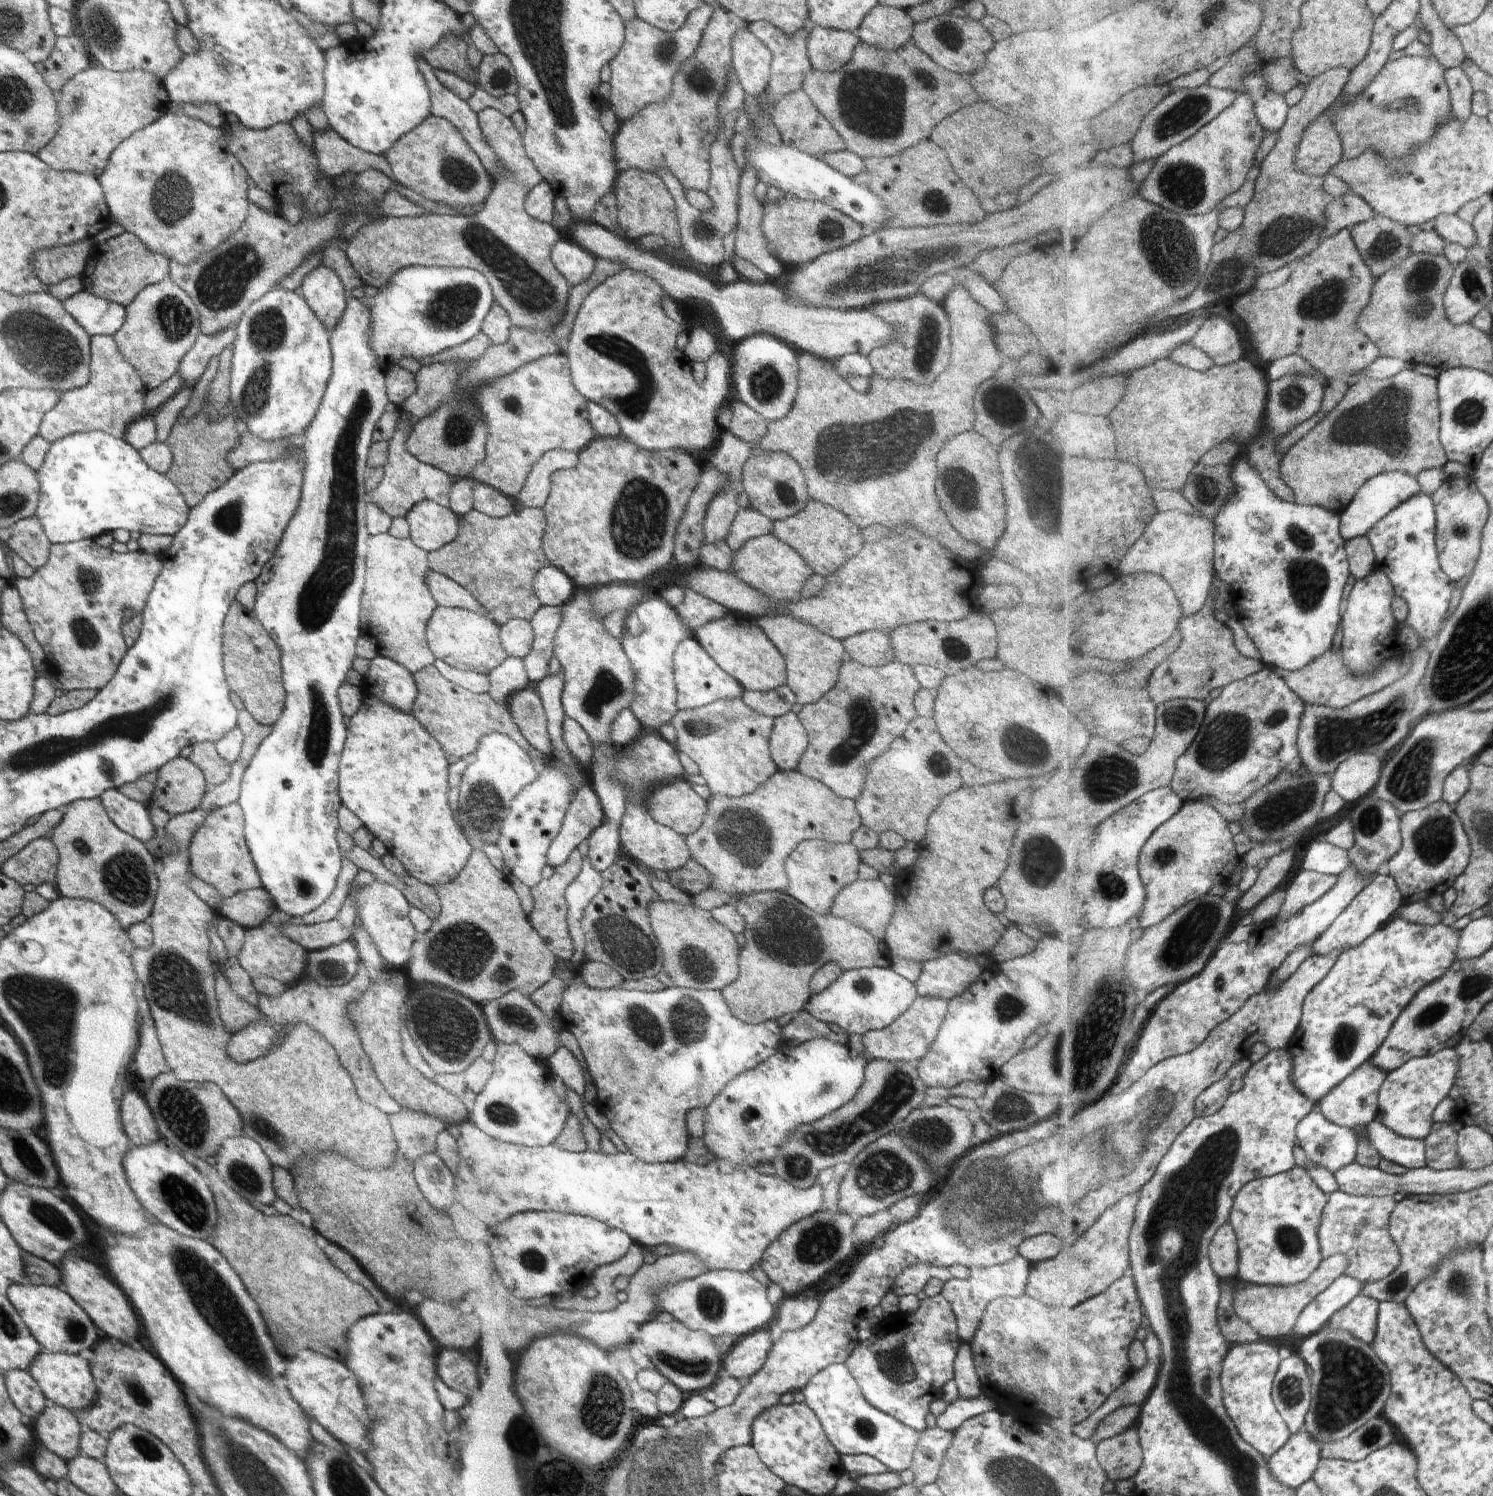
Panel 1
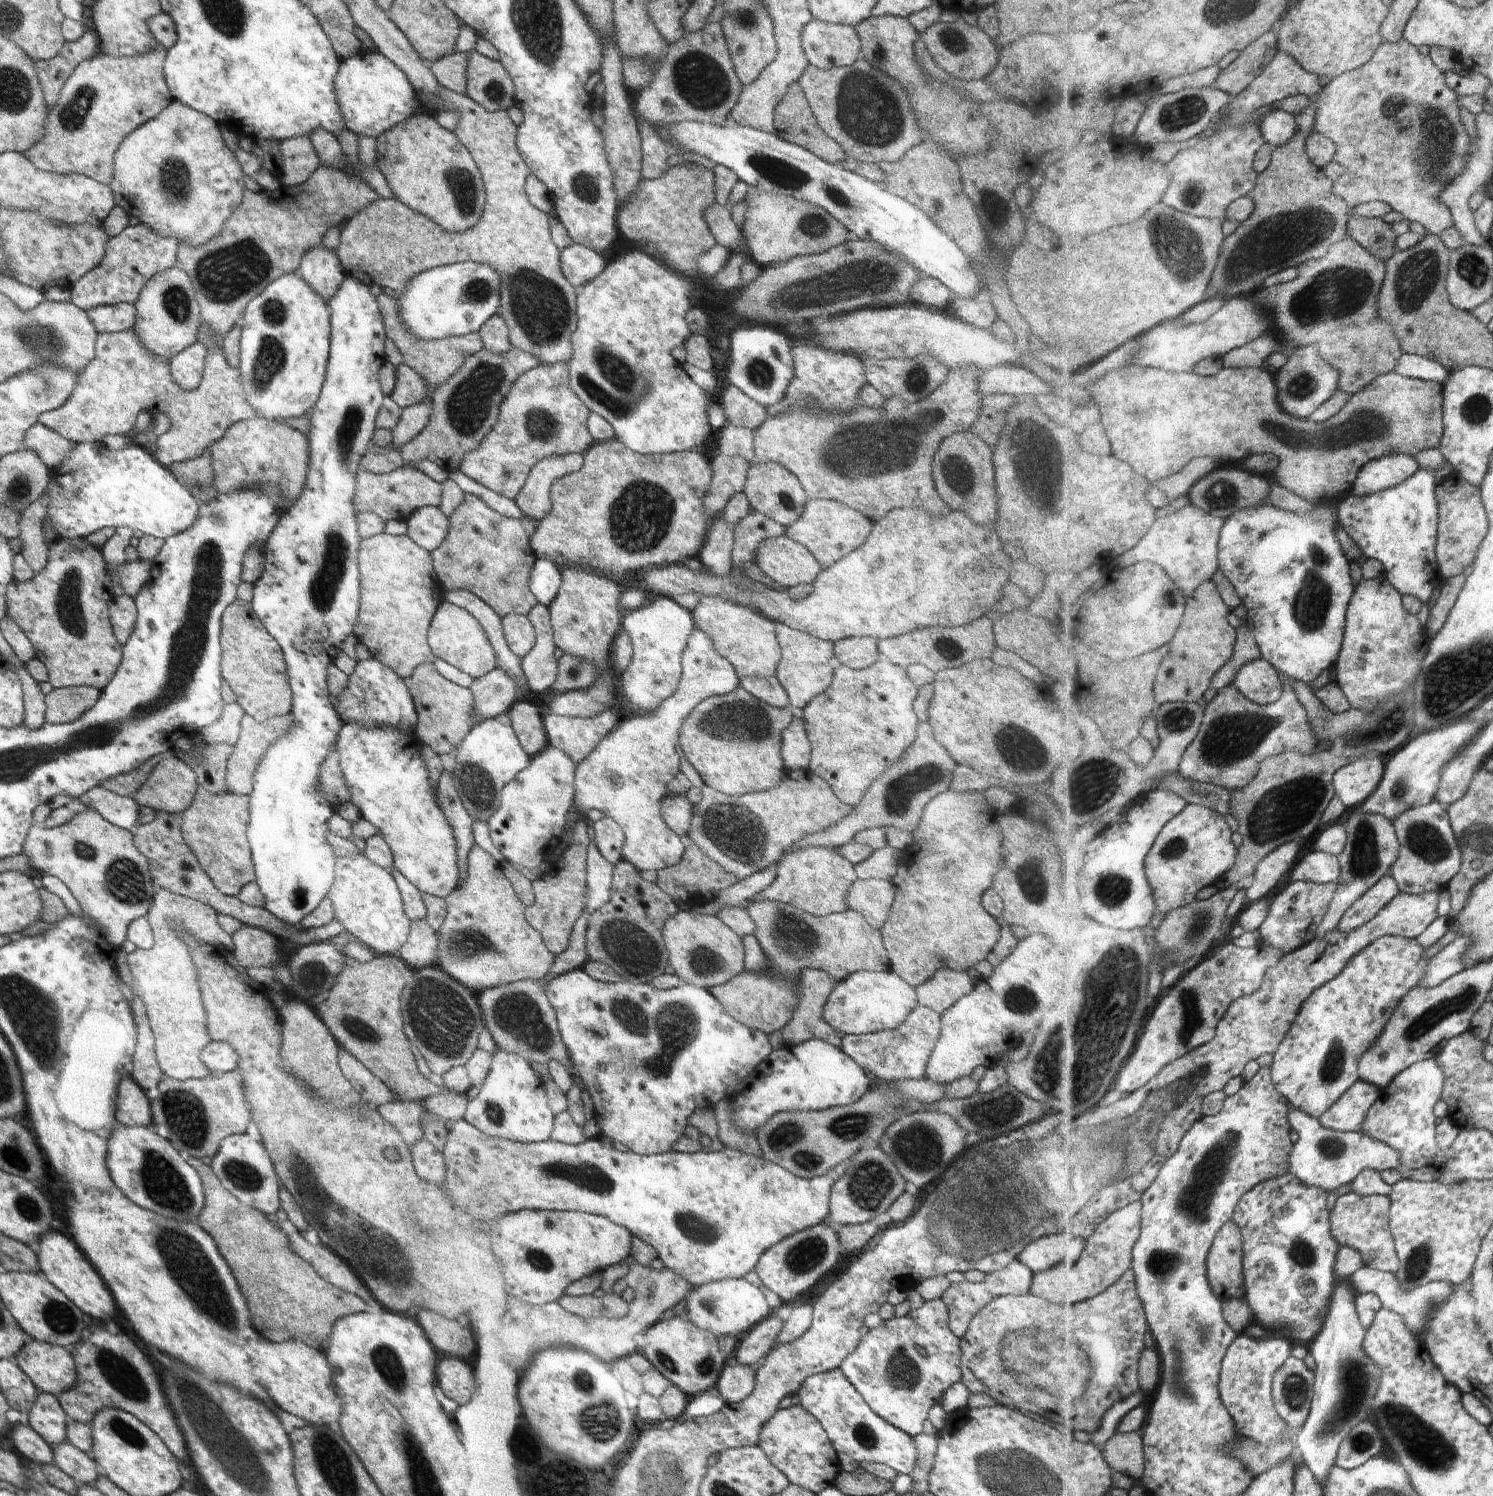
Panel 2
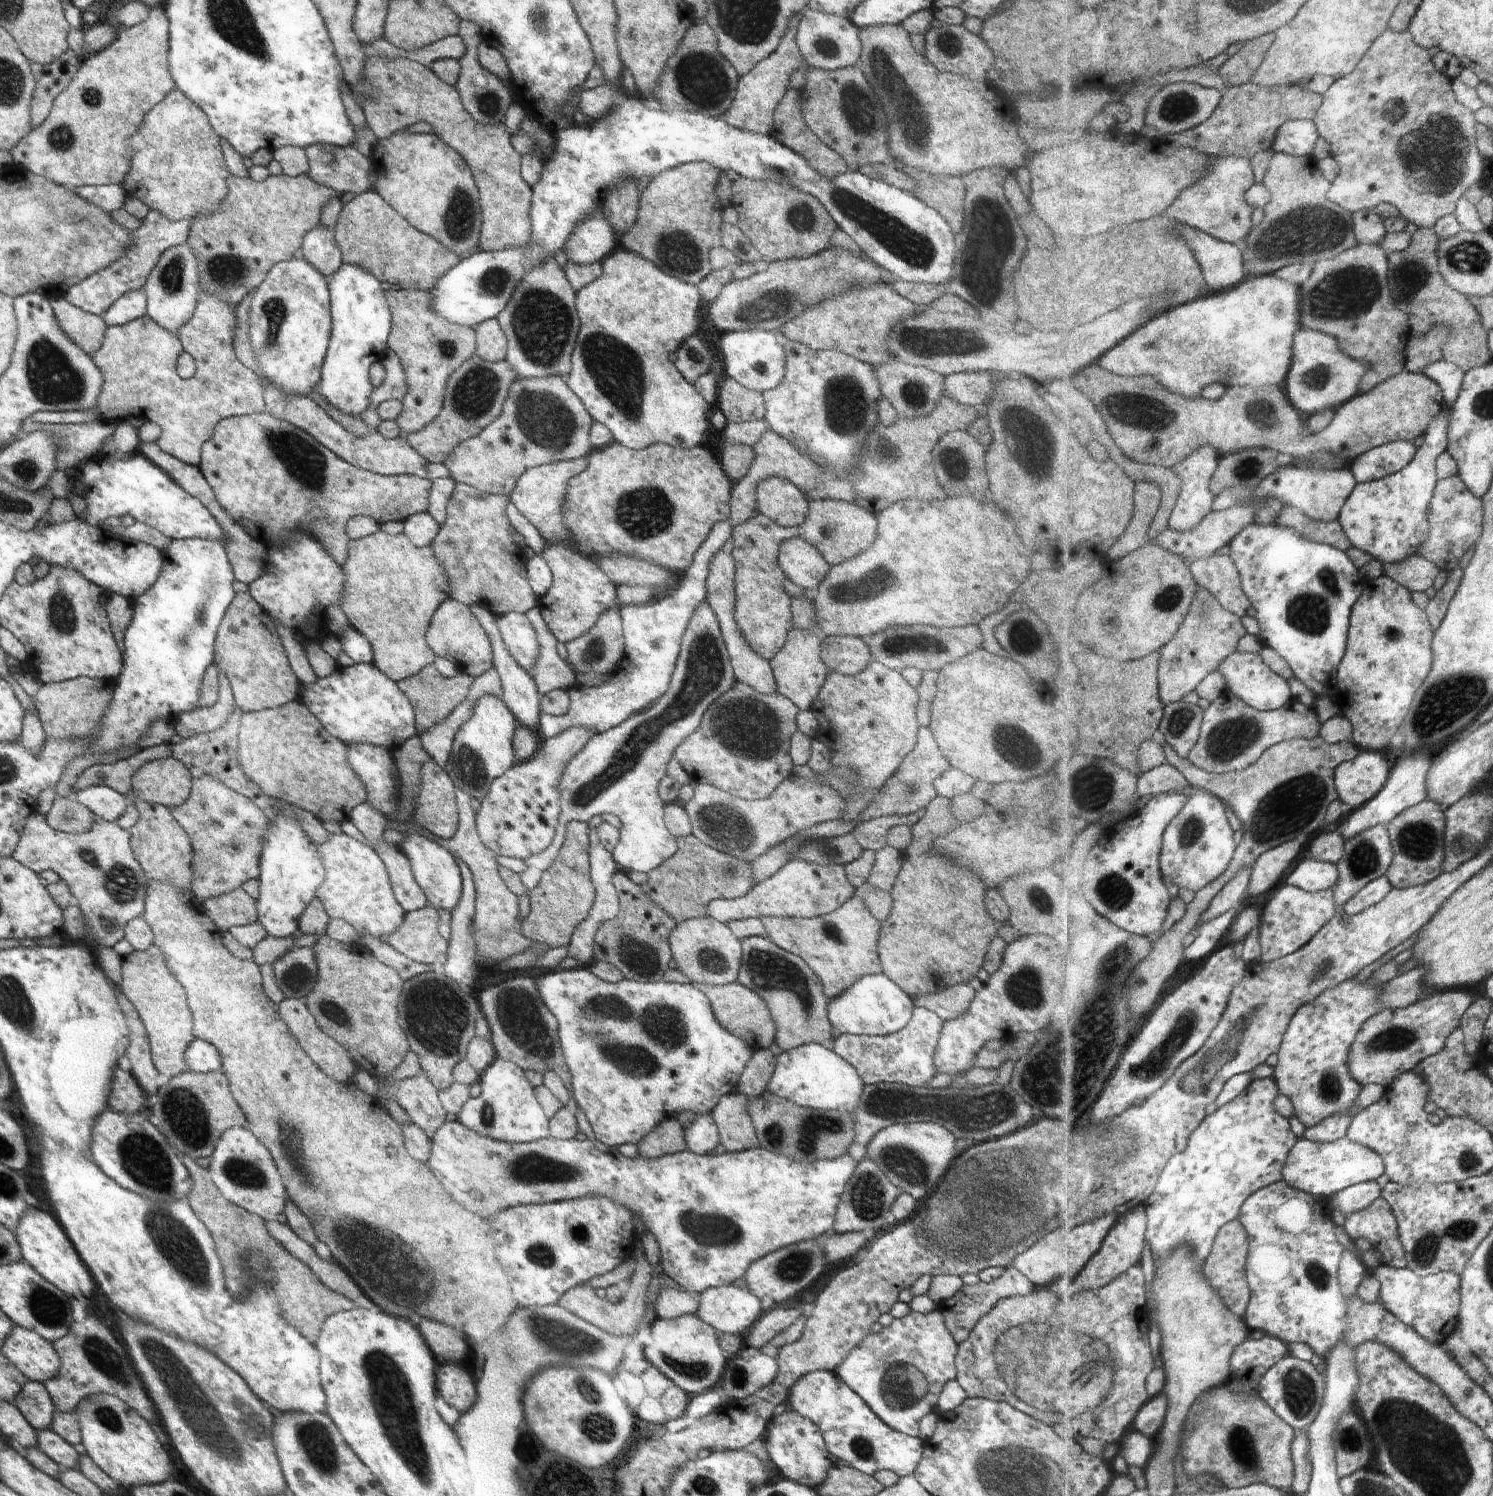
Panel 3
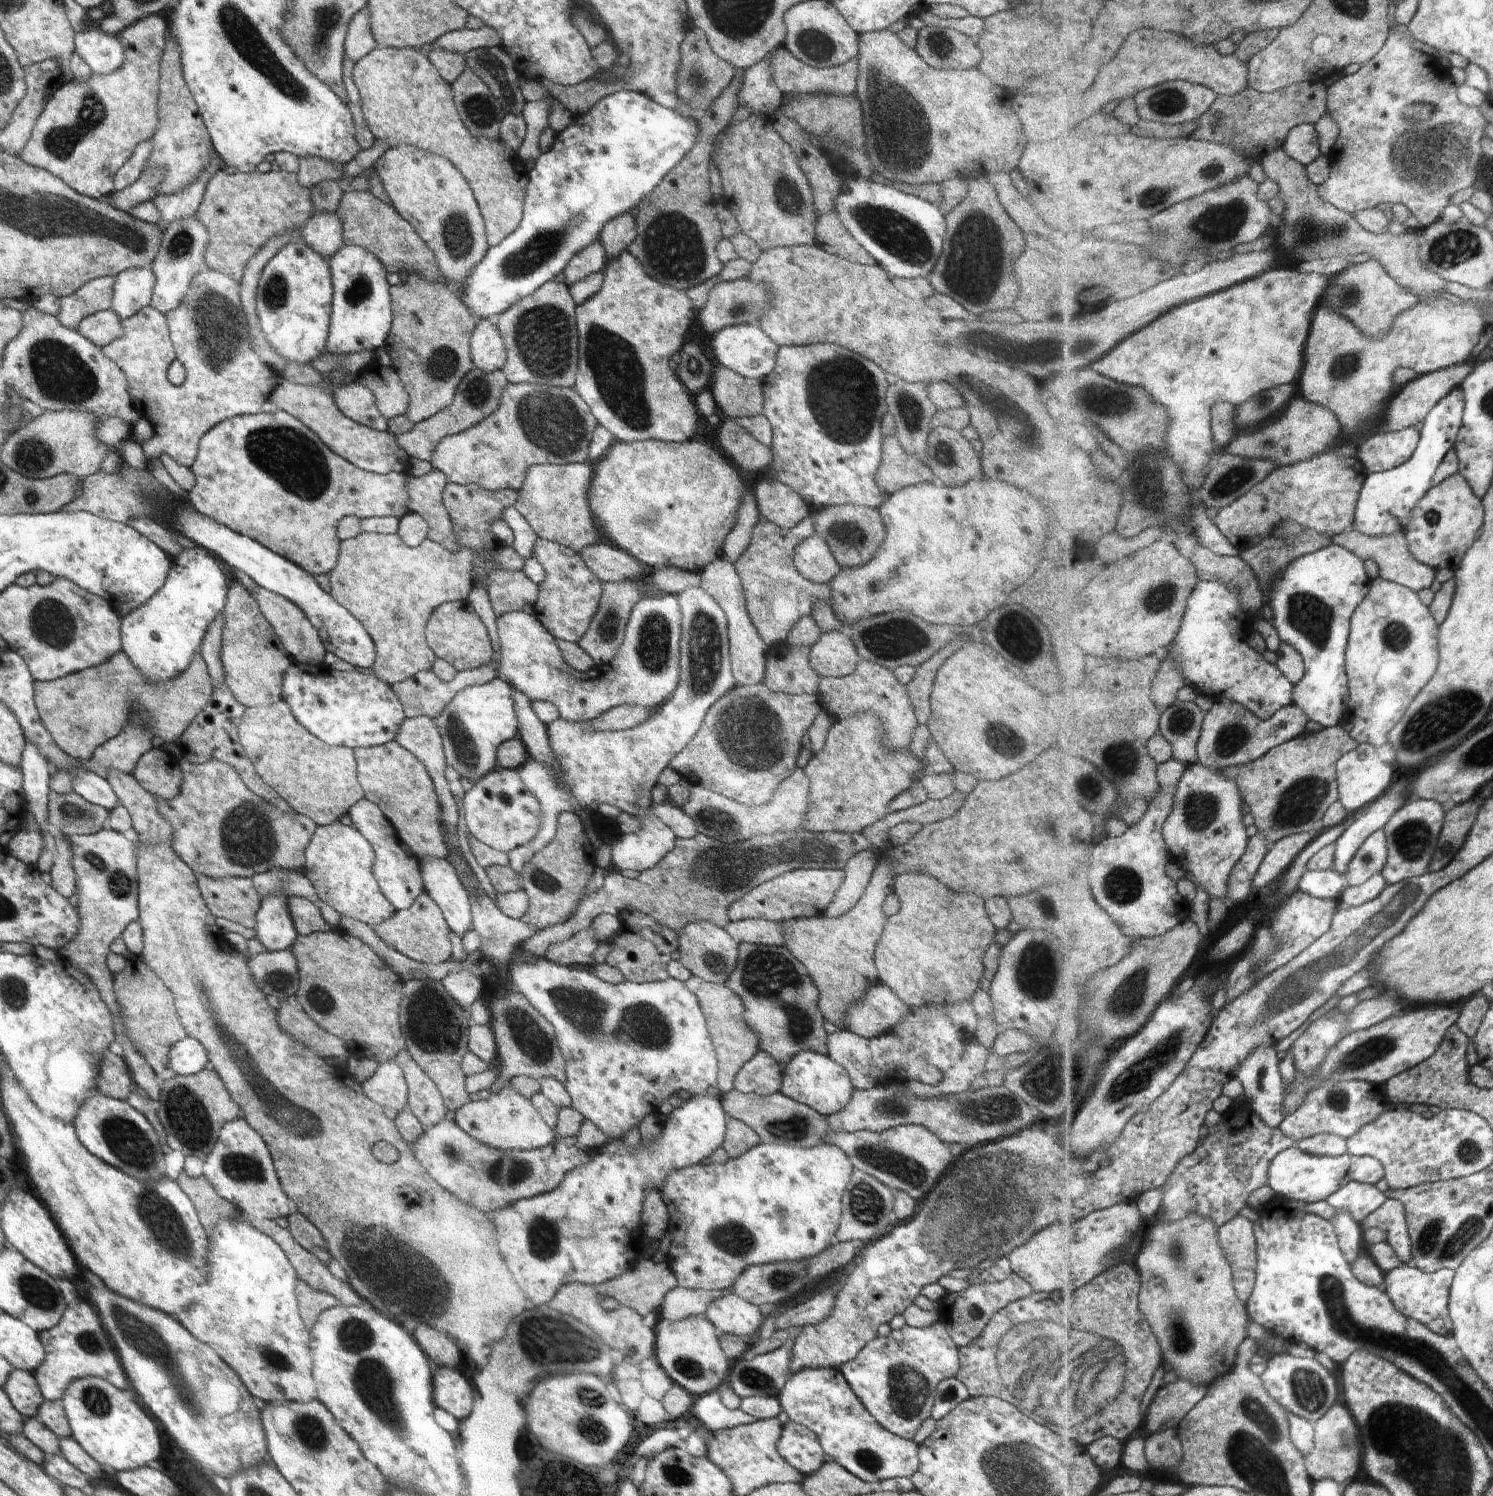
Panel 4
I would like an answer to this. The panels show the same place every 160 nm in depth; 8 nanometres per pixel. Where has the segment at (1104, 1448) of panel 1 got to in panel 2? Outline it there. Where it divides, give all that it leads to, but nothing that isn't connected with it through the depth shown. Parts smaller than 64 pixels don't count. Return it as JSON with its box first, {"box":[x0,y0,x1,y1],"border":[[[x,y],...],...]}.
{"box":[1103,1431,1147,1480],"border":[[[1143,1431],[1116,1433],[1103,1449],[1114,1471],[1142,1480],[1147,1471],[1147,1448]]]}

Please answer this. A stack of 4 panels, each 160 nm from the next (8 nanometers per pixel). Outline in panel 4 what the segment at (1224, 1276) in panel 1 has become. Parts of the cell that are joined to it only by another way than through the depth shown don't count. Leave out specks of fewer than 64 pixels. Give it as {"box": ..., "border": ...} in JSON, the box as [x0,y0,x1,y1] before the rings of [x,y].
{"box":[1220,1216,1258,1305],"border":[[[1238,1216],[1220,1230],[1220,1244],[1234,1270],[1235,1286],[1240,1300],[1248,1305],[1257,1284],[1258,1238],[1256,1224]]]}

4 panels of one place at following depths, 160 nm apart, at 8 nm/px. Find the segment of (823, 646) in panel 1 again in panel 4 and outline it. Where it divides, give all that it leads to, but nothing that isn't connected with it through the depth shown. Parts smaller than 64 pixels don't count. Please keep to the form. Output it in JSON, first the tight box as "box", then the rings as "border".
{"box":[764,646,819,695],"border":[[[771,646],[766,658],[764,685],[773,692],[817,695],[819,676],[808,664],[808,646]]]}

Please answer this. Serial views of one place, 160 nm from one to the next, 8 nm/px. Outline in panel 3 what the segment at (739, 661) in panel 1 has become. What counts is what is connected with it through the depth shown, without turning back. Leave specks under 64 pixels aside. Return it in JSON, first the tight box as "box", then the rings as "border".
{"box":[731,513,799,661],"border":[[[761,513],[752,516],[748,522],[734,527],[731,535],[731,540],[733,541],[731,554],[735,563],[736,602],[734,602],[734,619],[736,620],[736,626],[740,628],[744,640],[748,642],[748,646],[750,646],[756,654],[760,654],[761,658],[768,661],[772,660],[784,647],[788,638],[788,632],[793,628],[793,598],[788,596],[784,591],[783,582],[785,579],[788,579],[788,576],[784,574],[784,570],[782,570],[780,564],[778,564],[778,550],[780,550],[780,544],[782,544],[784,540],[792,540],[792,538],[798,538],[799,536],[799,527],[784,528],[770,520],[770,518],[763,516]]]}

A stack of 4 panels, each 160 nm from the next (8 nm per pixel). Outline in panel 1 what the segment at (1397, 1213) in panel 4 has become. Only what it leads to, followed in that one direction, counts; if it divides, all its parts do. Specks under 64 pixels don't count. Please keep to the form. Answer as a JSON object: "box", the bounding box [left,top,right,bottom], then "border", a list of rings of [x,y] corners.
{"box":[1320,1189,1403,1283],"border":[[[1341,1189],[1334,1192],[1327,1211],[1324,1212],[1323,1230],[1320,1232],[1320,1241],[1323,1245],[1324,1257],[1329,1258],[1336,1254],[1346,1254],[1352,1260],[1351,1267],[1346,1274],[1360,1278],[1364,1282],[1376,1283],[1390,1277],[1403,1264],[1403,1253],[1391,1234],[1391,1217],[1398,1206],[1394,1196],[1376,1197],[1371,1195],[1350,1195]]]}

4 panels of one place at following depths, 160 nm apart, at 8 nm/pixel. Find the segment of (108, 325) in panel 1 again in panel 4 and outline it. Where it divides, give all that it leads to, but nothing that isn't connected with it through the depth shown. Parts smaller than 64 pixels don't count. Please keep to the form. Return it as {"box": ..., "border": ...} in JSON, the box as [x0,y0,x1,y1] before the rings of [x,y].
{"box":[111,267,156,320],"border":[[[148,267],[134,268],[120,272],[114,276],[116,284],[114,284],[114,293],[112,294],[111,310],[116,312],[116,316],[120,320],[127,320],[137,314],[142,308],[151,305],[151,298],[154,292],[156,280],[154,272]]]}

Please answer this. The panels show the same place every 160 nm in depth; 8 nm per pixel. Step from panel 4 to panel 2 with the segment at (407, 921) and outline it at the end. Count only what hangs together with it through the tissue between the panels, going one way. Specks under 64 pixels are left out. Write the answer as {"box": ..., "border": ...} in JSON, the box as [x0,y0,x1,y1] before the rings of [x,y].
{"box":[398,921,438,970],"border":[[[424,921],[411,922],[408,940],[401,946],[398,957],[408,962],[414,970],[434,966],[438,937]]]}

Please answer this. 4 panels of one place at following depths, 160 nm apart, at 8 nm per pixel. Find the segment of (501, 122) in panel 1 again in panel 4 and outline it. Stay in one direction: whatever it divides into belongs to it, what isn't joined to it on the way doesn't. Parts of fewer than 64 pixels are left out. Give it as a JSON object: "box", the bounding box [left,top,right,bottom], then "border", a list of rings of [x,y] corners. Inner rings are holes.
{"box":[335,47,578,388],"border":[[[378,47],[354,64],[352,80],[360,94],[364,120],[376,140],[387,141],[389,148],[412,144],[424,152],[442,156],[460,172],[468,182],[478,204],[490,247],[500,244],[506,236],[518,228],[529,184],[528,170],[517,154],[508,150],[508,146],[504,146],[500,140],[477,139],[468,132],[468,128],[464,128],[454,104],[451,86],[440,77],[426,54],[414,48]],[[357,190],[343,192],[340,205],[335,211],[340,216],[343,228],[344,245],[356,244],[372,252],[376,258],[380,258],[384,268],[388,273],[399,274],[402,270],[406,272],[416,272],[424,276],[428,282],[442,282],[448,285],[448,280],[438,272],[434,254],[426,248],[426,244],[416,235],[416,232],[409,226],[406,220],[403,220],[395,210],[384,204],[372,195],[372,192]],[[554,280],[542,284],[532,295],[518,300],[511,308],[490,320],[498,330],[507,358],[503,368],[508,384],[536,384],[536,386],[554,386],[574,388],[576,370],[578,370],[578,332],[574,318],[577,305],[570,296],[569,286],[566,283]]]}

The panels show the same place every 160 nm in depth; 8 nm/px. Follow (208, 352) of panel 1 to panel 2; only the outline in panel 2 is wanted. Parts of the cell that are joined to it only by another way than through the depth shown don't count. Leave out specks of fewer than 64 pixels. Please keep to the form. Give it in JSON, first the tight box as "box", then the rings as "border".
{"box":[169,341,206,391],"border":[[[196,341],[186,350],[169,360],[169,369],[174,380],[186,391],[194,390],[202,380],[205,369],[206,347]]]}

